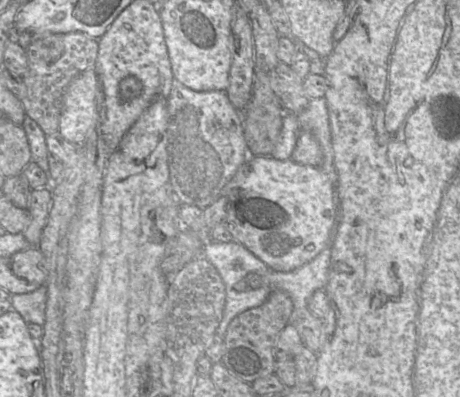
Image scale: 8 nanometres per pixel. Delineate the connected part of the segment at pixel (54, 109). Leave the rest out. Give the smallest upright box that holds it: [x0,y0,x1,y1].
[21,31,98,136]

